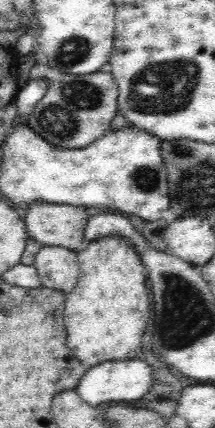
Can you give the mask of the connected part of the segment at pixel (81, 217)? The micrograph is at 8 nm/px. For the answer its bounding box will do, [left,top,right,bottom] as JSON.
[22,203,90,253]

